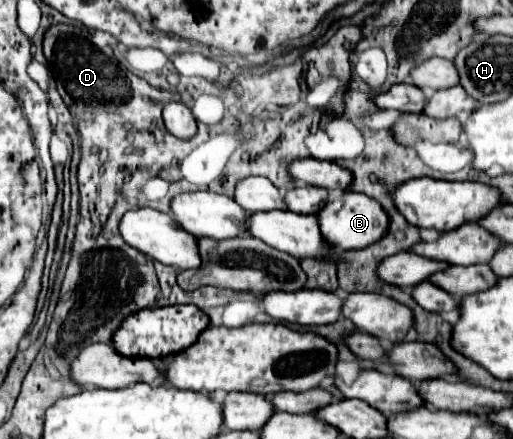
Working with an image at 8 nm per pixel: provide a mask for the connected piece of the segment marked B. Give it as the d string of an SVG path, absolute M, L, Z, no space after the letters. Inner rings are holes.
M346 191L338 199L326 201L324 207L316 213L316 219L326 245L338 247L338 249L368 247L374 241L378 241L388 229L388 217L382 211L382 207L374 199L366 197L364 193L354 193L354 191Z

